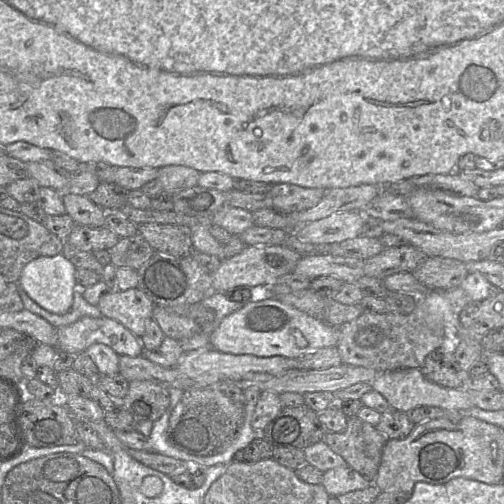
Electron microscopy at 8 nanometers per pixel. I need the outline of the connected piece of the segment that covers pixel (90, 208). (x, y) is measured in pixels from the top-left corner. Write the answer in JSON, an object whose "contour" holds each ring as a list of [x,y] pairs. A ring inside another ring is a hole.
{"contour":[[[71,191],[61,192],[61,194],[66,214],[76,225],[89,228],[105,226],[106,211],[93,203],[88,196]]]}

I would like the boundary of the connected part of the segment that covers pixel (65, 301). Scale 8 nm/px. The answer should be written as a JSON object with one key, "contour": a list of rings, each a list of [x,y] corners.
{"contour":[[[62,254],[38,257],[24,266],[18,284],[40,307],[63,315],[73,303],[77,288],[75,271]]]}

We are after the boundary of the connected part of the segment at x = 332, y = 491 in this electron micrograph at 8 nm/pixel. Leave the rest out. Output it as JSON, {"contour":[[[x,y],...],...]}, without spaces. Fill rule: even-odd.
{"contour":[[[349,466],[337,467],[323,473],[322,486],[330,497],[339,497],[343,494],[363,490],[373,485],[371,481]]]}

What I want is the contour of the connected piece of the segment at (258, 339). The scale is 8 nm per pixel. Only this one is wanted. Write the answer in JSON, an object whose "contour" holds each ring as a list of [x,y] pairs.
{"contour":[[[263,290],[253,301],[226,316],[210,335],[211,347],[217,351],[257,357],[297,358],[322,348],[336,347],[337,343],[337,327],[282,303],[270,290]]]}

